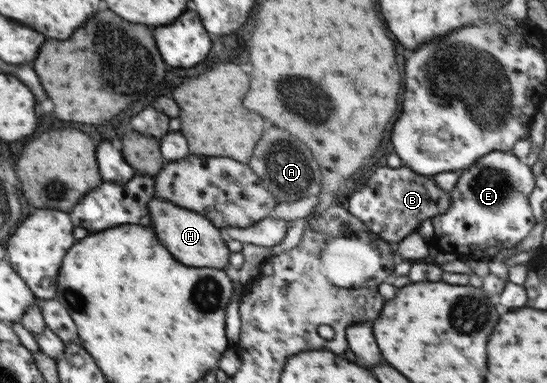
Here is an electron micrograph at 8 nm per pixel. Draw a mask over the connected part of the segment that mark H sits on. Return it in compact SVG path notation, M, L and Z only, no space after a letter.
M157 196L149 205L151 223L158 233L158 237L184 261L184 265L192 265L198 268L228 269L230 265L230 248L224 241L220 227L211 219L196 210L186 209L184 206L174 205L170 201L160 199Z

